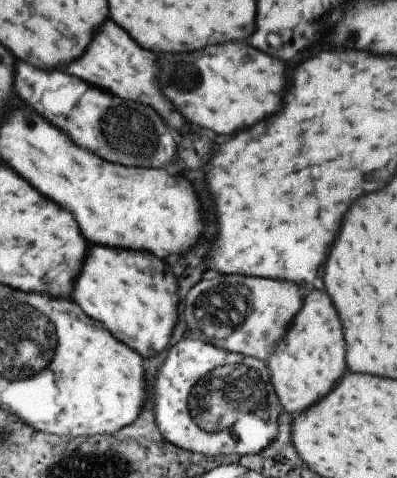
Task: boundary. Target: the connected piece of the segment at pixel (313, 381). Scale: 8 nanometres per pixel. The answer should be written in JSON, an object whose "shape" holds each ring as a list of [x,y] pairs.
{"shape":[[[313,291],[307,295],[289,331],[266,363],[281,405],[291,417],[302,415],[334,387],[345,371],[345,339],[337,311],[325,293]]]}

